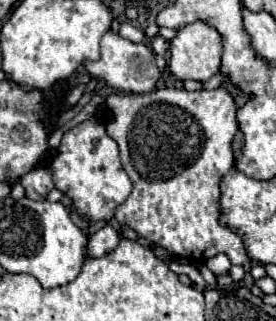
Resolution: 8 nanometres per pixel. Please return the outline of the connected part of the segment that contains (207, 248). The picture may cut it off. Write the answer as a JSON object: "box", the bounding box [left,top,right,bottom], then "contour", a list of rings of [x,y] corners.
{"box":[107,88,249,264],"contour":[[[165,88],[165,90],[153,90],[149,94],[109,94],[107,98],[107,106],[111,112],[111,122],[107,124],[107,134],[119,144],[121,150],[121,164],[127,172],[127,176],[133,182],[133,192],[127,198],[125,204],[121,204],[117,208],[117,222],[135,230],[139,236],[151,240],[153,244],[165,248],[169,254],[175,254],[177,258],[185,258],[185,260],[197,260],[203,262],[207,258],[213,258],[215,254],[227,254],[229,260],[233,264],[245,264],[249,260],[245,244],[243,244],[243,236],[233,232],[231,228],[219,224],[221,218],[221,206],[219,206],[219,180],[223,174],[227,174],[233,168],[233,136],[237,132],[237,120],[235,120],[235,112],[237,112],[237,104],[233,100],[233,96],[225,90],[225,88],[217,88],[217,90],[199,90],[199,92],[187,92],[187,90],[177,90],[177,88]]]}

